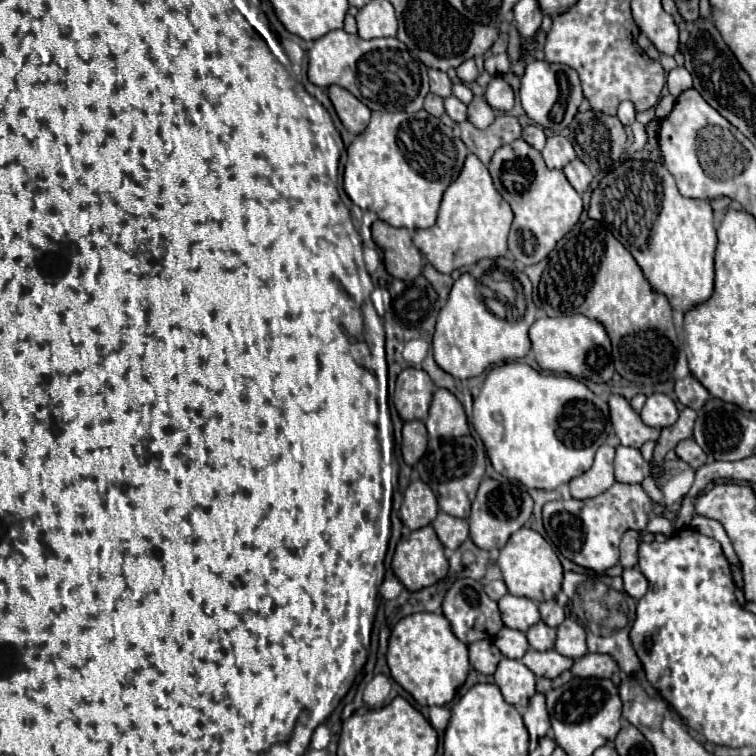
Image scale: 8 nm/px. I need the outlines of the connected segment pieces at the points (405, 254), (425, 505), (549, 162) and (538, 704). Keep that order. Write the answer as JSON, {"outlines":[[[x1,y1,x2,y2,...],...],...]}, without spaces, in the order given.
{"outlines":[[[382,220,372,224,372,238,384,254,386,272,398,280,414,280,422,272,422,254,412,244,406,228,394,228]],[[414,480,404,492,404,502,400,508,400,520,410,530,428,526,438,514,438,502,434,492,422,482]],[[554,134,552,138,548,138,546,148,542,150,542,158,548,168,562,170,566,164,570,164,576,158,576,152,574,146,564,136]],[[534,694,524,712,524,726,530,734,530,740,536,742,550,732,550,718,544,702,544,694]]]}

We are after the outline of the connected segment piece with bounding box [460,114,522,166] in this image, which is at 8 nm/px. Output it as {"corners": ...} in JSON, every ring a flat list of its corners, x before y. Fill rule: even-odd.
{"corners":[[498,114,496,120,484,130,478,130,472,122,462,122,460,130,462,130,462,142,486,166,490,164,490,158,498,148,522,138,522,126,510,114]]}

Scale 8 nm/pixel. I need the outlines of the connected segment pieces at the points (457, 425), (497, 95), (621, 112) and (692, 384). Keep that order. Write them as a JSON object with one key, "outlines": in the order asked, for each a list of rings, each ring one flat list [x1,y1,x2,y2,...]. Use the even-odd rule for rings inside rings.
{"outlines":[[[444,388,434,392,426,428,432,438,458,438,470,432,462,404]],[[494,76,492,82,486,86,484,98,496,112,510,112,514,106,514,92,500,76]],[[621,102,618,110,617,117,624,126,631,125,636,120,636,111,631,102]],[[686,376,684,380,676,380,676,386,674,386,674,392,676,392,676,398,688,406,688,408,694,408,694,410,700,410,706,400,708,400,708,390,694,378,694,376]]]}

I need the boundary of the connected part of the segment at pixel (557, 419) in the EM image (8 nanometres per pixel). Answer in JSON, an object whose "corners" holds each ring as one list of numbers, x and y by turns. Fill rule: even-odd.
{"corners":[[502,364,488,372,480,394,474,398,472,426,482,438,488,458,498,474,508,480,518,480,526,488,556,490,560,484,568,484,572,478,582,476,594,460,594,452,600,448,610,432,608,402,588,390,580,380,572,376,540,374,528,364]]}

